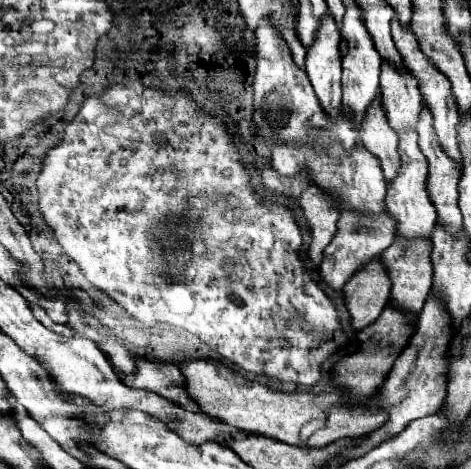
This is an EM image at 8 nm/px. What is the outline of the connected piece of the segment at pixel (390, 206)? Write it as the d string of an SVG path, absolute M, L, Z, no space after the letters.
M414 129L400 133L398 153L402 157L402 167L398 177L392 181L392 185L388 185L388 193L386 193L386 213L392 219L396 219L396 237L402 237L402 239L430 239L432 227L436 225L436 211L426 191L428 161L418 149L416 139L418 135Z

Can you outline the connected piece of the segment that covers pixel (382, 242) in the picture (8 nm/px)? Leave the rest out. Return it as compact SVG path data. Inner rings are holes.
M344 211L338 219L338 231L324 251L324 261L320 265L320 279L328 287L340 291L360 267L376 259L386 247L394 243L392 235L394 235L394 221L386 213L382 213L378 219L364 219L358 213L352 215L350 211Z

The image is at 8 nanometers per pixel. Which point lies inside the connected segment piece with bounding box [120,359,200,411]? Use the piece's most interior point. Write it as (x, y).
(166, 380)

